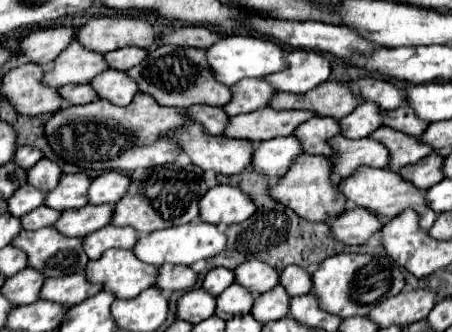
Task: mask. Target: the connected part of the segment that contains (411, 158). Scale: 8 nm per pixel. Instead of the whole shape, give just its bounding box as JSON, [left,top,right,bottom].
[370,127,432,171]

